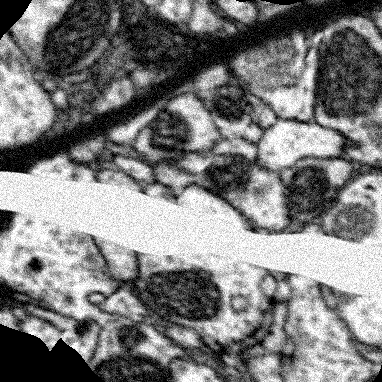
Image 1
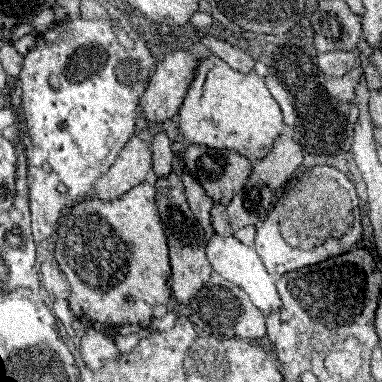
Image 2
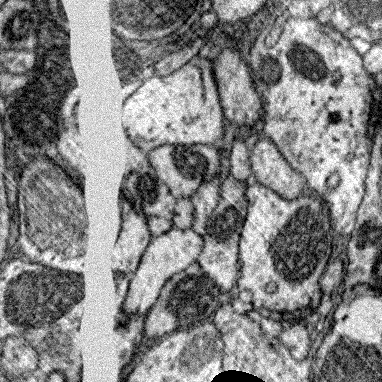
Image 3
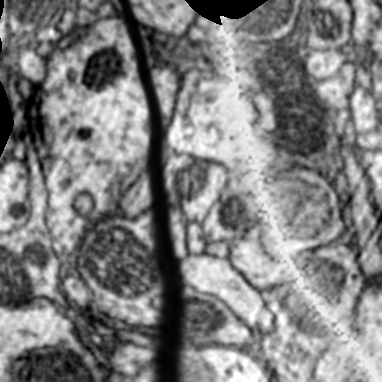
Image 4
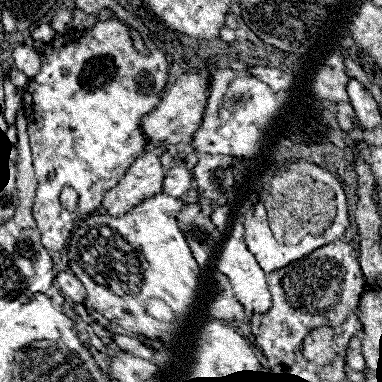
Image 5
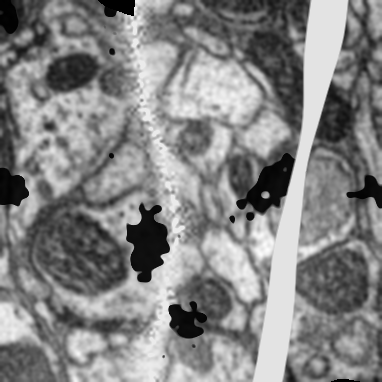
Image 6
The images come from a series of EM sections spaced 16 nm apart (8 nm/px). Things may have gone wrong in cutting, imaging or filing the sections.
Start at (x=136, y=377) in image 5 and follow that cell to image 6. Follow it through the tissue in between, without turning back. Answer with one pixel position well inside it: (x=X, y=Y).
(x=84, y=343)

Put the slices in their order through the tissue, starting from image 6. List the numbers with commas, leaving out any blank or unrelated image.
6, 2, 3, 1, 4, 5

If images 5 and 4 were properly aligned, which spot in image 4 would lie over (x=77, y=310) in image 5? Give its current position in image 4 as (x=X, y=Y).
(x=81, y=313)

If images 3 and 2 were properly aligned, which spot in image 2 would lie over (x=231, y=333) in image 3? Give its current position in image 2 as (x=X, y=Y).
(x=174, y=352)

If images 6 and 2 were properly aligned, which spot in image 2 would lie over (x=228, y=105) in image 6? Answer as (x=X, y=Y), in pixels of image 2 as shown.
(x=247, y=132)

